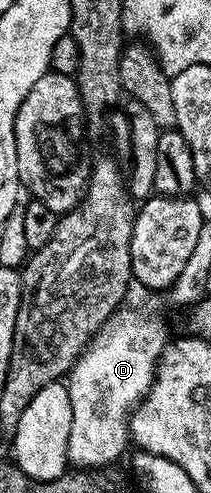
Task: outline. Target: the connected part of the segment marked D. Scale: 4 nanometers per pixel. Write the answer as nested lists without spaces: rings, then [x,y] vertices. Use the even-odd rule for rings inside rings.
[[[120,307],[91,338],[90,344],[72,366],[69,380],[66,382],[73,407],[73,427],[69,433],[67,448],[67,459],[72,466],[83,471],[91,471],[96,467],[111,467],[114,466],[111,464],[126,451],[131,441],[131,415],[150,391],[151,384],[155,381],[155,370],[159,368],[159,356],[168,344],[167,325],[155,309]]]

